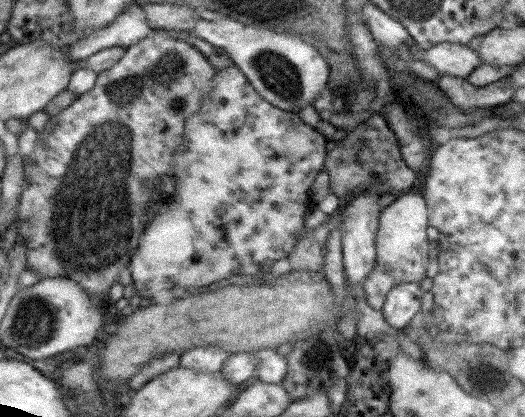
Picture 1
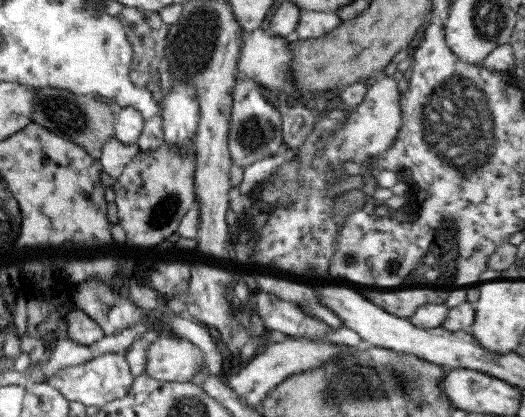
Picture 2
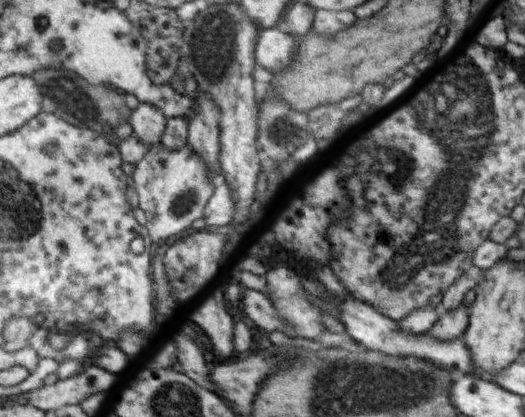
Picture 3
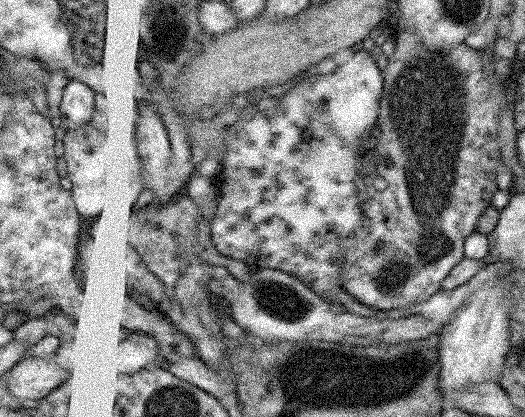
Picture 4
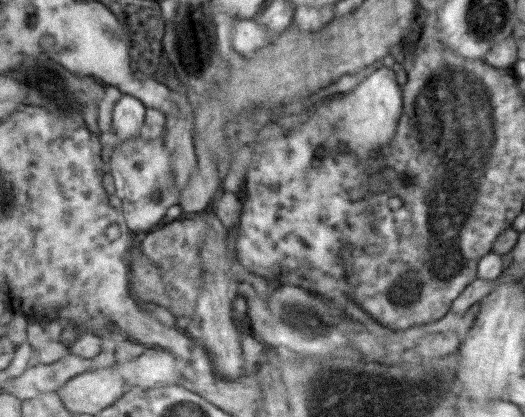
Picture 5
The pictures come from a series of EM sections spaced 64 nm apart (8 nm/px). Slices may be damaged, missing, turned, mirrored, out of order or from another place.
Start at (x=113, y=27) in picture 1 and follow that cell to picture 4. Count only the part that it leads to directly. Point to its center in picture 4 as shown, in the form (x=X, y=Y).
(x=438, y=307)

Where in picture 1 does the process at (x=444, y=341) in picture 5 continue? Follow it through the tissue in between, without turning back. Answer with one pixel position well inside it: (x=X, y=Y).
(x=168, y=15)

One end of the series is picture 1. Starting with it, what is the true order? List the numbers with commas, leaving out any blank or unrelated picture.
1, 4, 5, 3, 2

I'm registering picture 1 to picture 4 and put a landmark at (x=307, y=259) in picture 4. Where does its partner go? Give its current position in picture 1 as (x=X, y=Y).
(x=246, y=109)

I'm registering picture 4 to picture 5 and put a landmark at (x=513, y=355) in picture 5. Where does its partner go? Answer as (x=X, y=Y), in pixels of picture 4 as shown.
(x=497, y=335)

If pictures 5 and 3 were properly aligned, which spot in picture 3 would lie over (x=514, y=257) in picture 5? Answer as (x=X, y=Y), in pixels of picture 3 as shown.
(x=511, y=244)

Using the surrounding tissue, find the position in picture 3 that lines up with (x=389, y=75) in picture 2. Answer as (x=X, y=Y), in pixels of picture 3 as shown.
(x=411, y=72)

